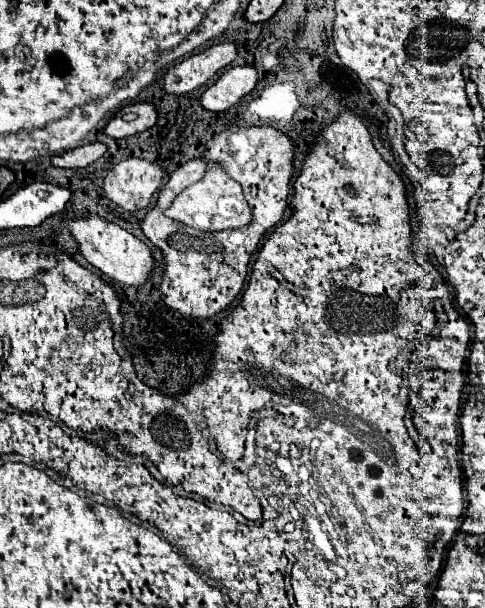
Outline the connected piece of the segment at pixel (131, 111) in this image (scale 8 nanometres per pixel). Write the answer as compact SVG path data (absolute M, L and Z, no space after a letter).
M133 103L123 107L105 127L105 133L109 137L121 139L139 135L147 129L151 129L157 123L157 107L153 103Z

